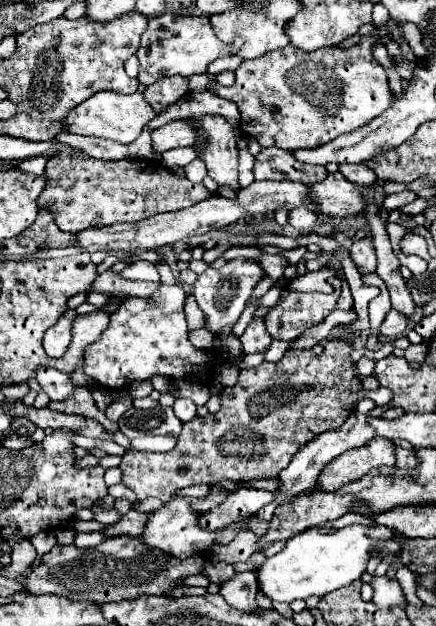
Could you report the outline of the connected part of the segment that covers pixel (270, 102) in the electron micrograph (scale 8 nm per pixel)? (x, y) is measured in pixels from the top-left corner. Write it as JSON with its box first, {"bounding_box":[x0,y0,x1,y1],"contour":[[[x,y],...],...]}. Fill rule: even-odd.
{"bounding_box":[207,24,395,152],"contour":[[[387,24],[373,28],[373,34],[363,36],[359,44],[347,50],[325,48],[305,54],[295,46],[285,46],[261,58],[245,60],[235,70],[237,78],[233,86],[227,88],[217,82],[215,86],[207,84],[207,90],[237,104],[241,114],[239,130],[253,136],[263,148],[277,146],[293,152],[323,146],[341,134],[365,126],[365,122],[383,114],[395,100],[383,66],[373,58],[373,48],[379,44],[379,38],[391,32]]]}

